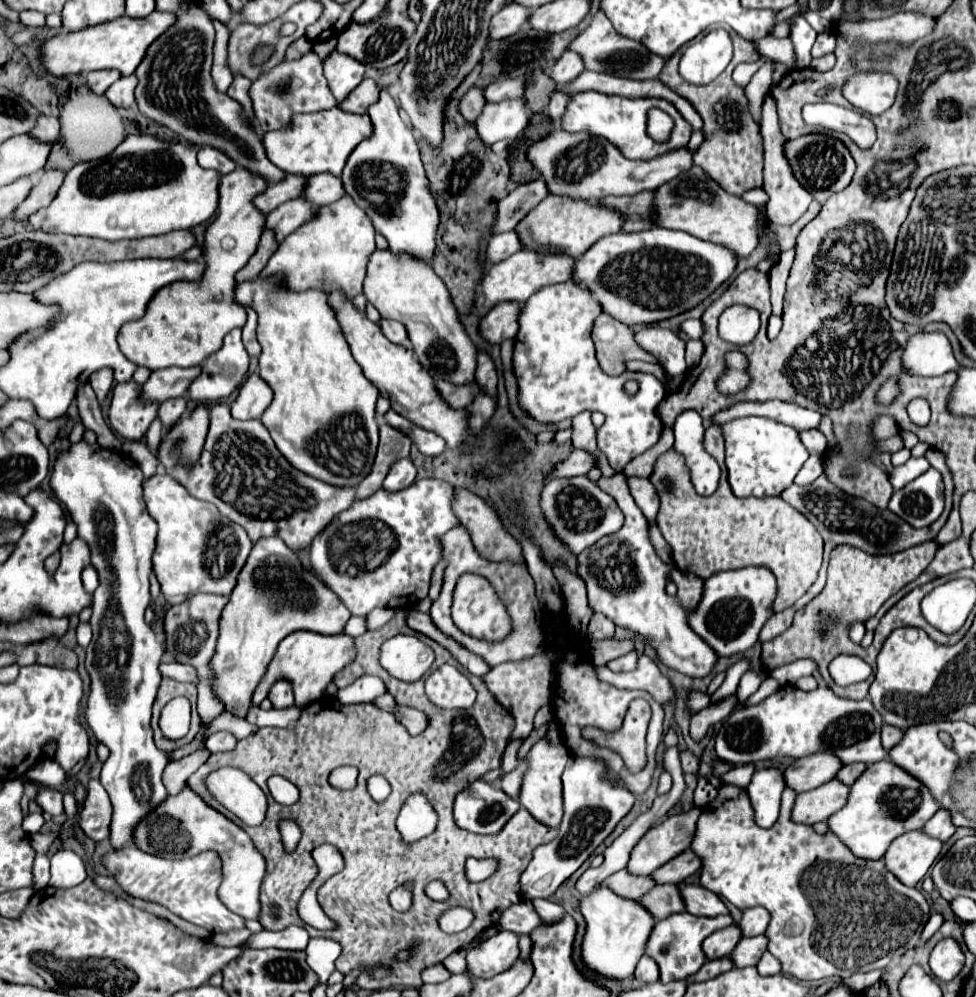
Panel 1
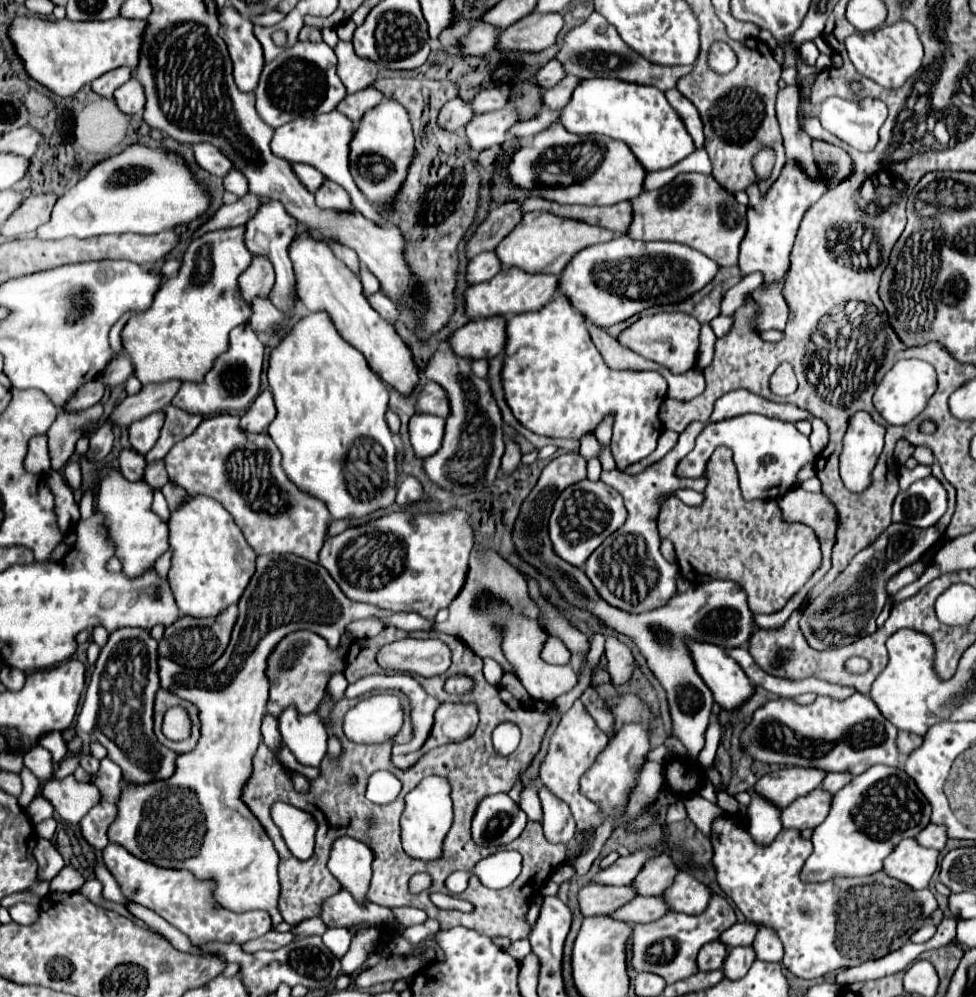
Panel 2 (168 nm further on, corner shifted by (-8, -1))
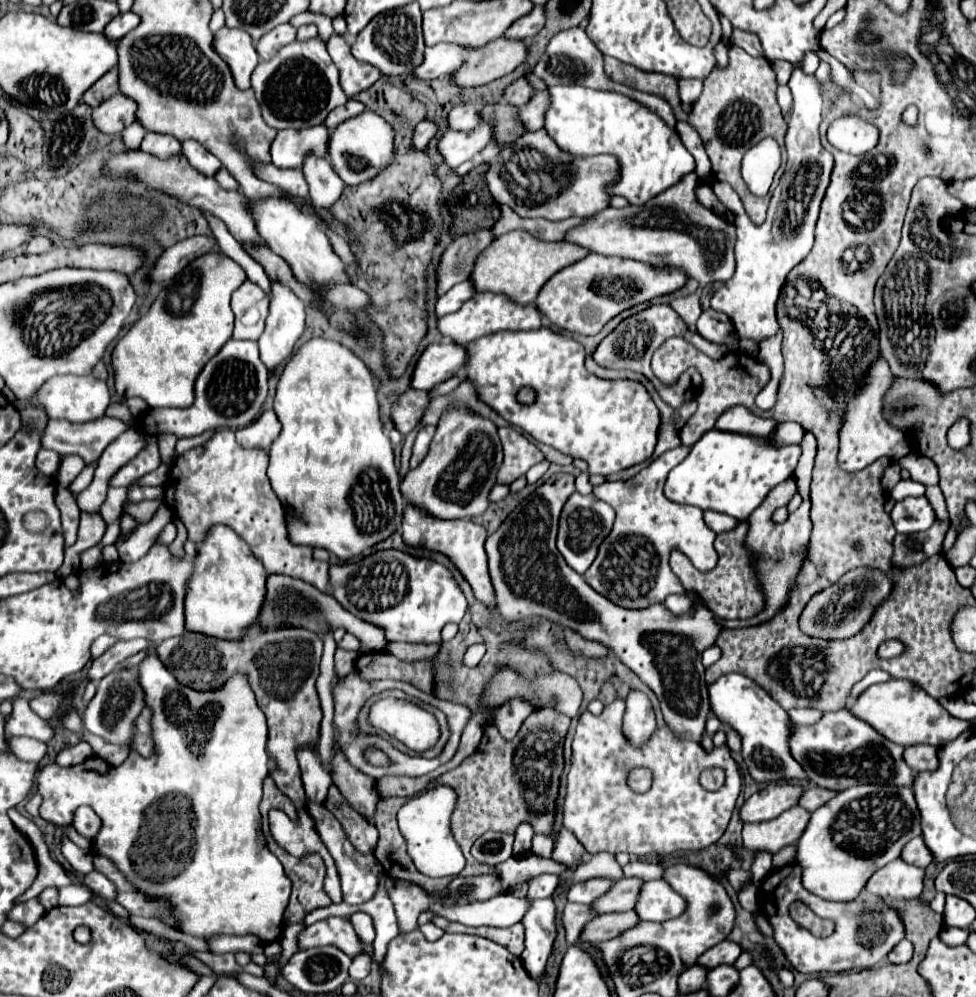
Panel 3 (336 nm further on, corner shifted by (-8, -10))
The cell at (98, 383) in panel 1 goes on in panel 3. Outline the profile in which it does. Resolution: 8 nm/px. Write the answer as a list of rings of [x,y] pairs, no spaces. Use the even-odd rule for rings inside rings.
[[[92,464],[90,468],[86,466],[86,468],[82,470],[82,474],[70,484],[70,492],[72,492],[72,494],[80,494],[86,486],[90,486],[90,482],[92,482],[92,474],[94,474],[94,468],[96,468],[96,464]]]

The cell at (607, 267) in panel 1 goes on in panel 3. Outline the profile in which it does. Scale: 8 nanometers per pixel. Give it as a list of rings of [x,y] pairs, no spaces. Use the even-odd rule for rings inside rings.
[[[588,254],[586,258],[554,274],[554,278],[550,278],[542,286],[534,304],[538,306],[538,312],[544,318],[548,318],[550,324],[554,324],[556,328],[574,334],[592,336],[598,334],[602,326],[622,310],[640,302],[648,302],[662,294],[670,294],[682,288],[686,280],[688,280],[686,274],[682,274],[680,270],[672,270],[672,268],[656,270],[650,264],[642,264],[634,260]]]

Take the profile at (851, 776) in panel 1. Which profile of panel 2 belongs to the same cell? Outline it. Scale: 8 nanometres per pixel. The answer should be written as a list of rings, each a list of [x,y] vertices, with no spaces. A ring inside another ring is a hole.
[[[828,773],[822,781],[822,789],[830,791],[830,793],[838,793],[838,789],[842,789],[844,785],[848,785],[848,781],[852,779],[852,773]]]

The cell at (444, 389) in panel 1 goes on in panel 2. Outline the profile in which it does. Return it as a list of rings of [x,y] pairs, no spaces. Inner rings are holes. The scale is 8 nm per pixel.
[[[430,381],[422,387],[420,395],[418,395],[418,411],[422,413],[430,413],[430,415],[438,415],[438,417],[448,417],[450,415],[450,405],[448,405],[448,397],[446,391]]]

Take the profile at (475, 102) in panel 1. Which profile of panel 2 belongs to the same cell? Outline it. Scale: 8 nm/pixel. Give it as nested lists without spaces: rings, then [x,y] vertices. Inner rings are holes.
[[[460,97],[448,101],[440,115],[438,125],[446,131],[458,131],[460,127],[466,127],[470,123],[470,117],[474,117],[474,109],[470,109],[470,101],[462,101]]]

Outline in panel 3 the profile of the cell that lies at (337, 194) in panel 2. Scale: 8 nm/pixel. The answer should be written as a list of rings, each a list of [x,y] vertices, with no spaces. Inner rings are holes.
[[[306,154],[306,162],[302,164],[302,174],[308,182],[312,202],[324,204],[326,208],[340,198],[346,186],[342,178],[338,178],[330,162],[326,158],[314,158],[314,154]]]

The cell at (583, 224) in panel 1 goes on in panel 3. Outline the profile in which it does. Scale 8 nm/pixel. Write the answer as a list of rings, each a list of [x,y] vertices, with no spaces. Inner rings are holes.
[[[514,230],[510,234],[494,238],[494,242],[486,250],[482,250],[482,254],[476,258],[470,282],[474,284],[476,292],[506,294],[512,302],[526,306],[534,302],[546,280],[550,280],[562,268],[586,258],[586,254],[588,252],[584,248],[570,242],[542,242],[522,230]]]

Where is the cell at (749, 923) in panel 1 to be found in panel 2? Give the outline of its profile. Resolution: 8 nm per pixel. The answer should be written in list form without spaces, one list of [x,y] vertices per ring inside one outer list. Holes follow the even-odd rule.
[[[744,921],[744,923],[736,923],[730,929],[726,929],[720,935],[720,941],[724,941],[728,947],[738,947],[738,945],[752,945],[754,937],[758,933],[758,925]]]

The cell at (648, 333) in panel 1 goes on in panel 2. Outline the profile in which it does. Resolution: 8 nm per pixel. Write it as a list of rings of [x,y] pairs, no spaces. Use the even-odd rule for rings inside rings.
[[[656,313],[656,315],[646,315],[638,319],[634,325],[630,325],[626,331],[620,333],[618,341],[640,353],[646,359],[652,359],[664,367],[668,367],[672,373],[684,373],[696,365],[696,351],[698,351],[698,333],[700,333],[700,323],[686,313]]]

